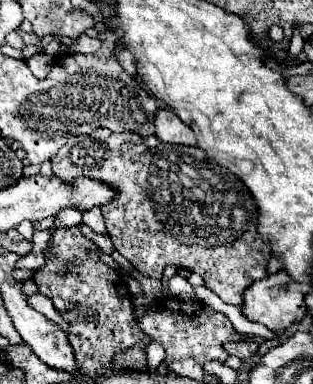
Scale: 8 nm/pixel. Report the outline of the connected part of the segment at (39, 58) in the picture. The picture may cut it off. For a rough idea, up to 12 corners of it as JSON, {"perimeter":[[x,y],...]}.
{"perimeter":[[45,53],[27,59],[31,73],[45,79],[51,69],[51,57]]}

